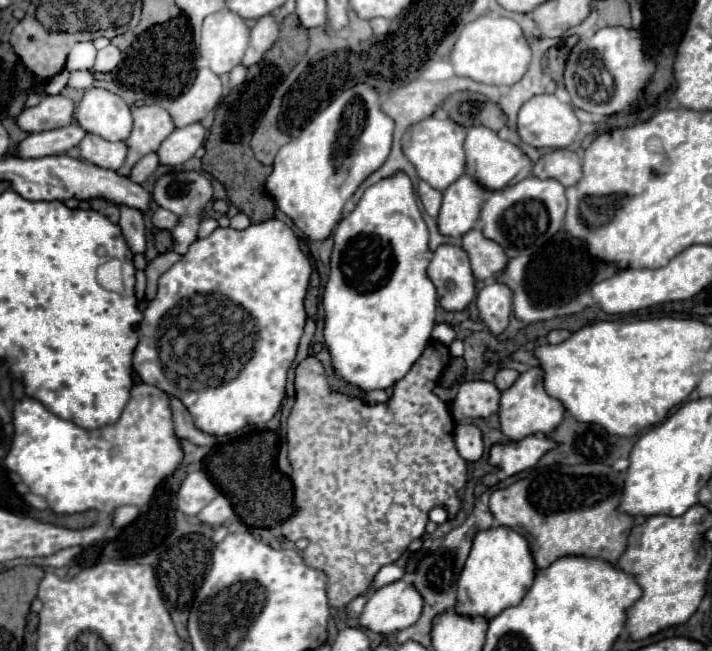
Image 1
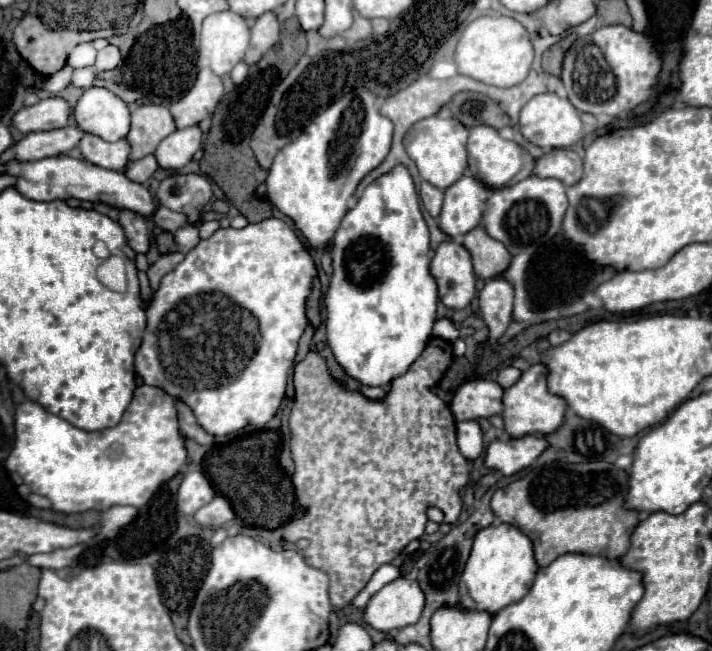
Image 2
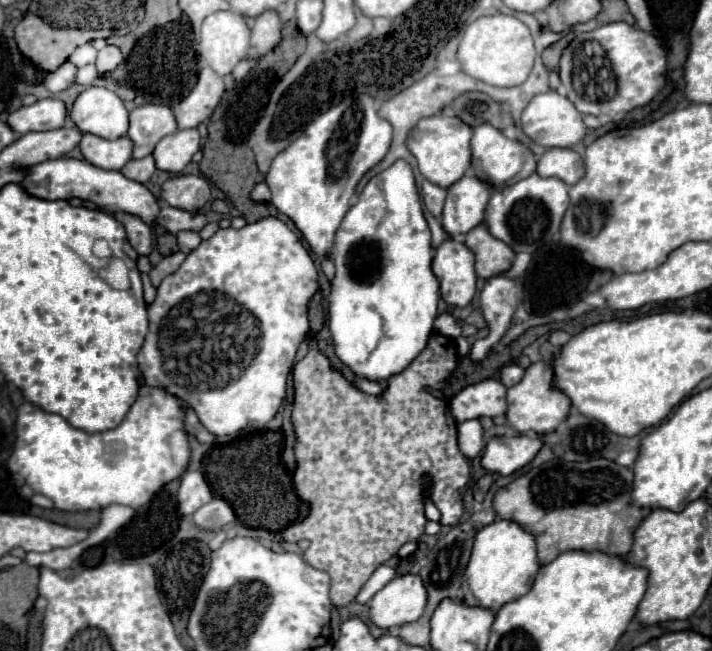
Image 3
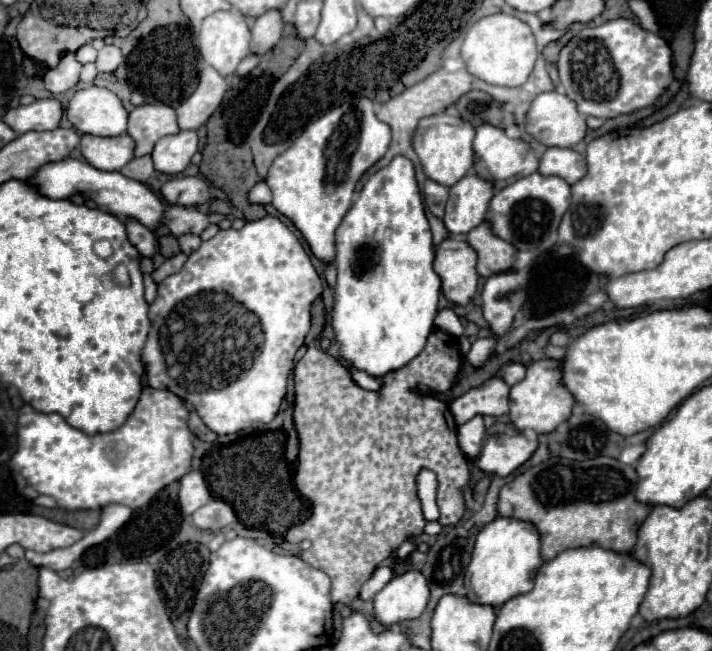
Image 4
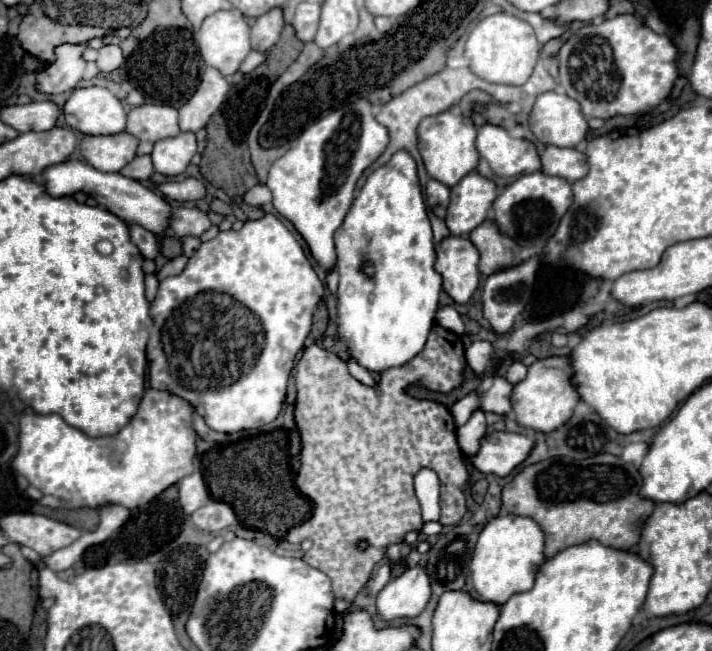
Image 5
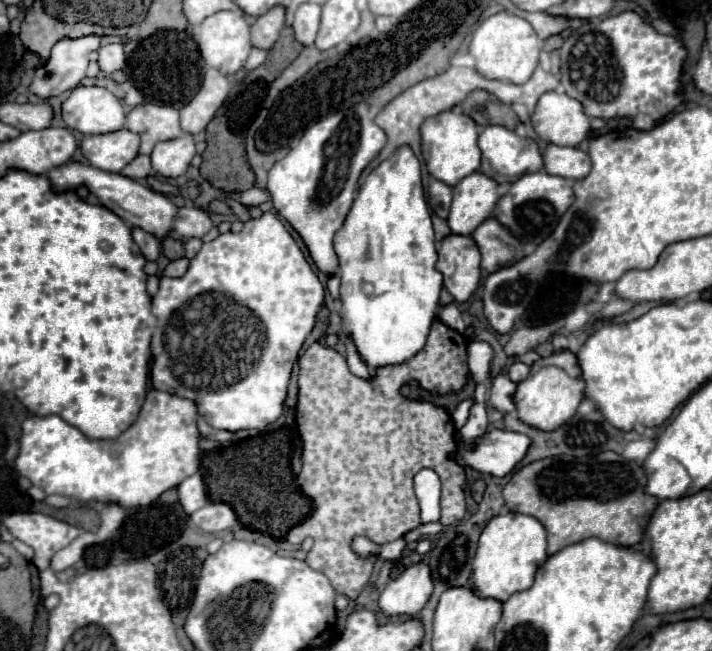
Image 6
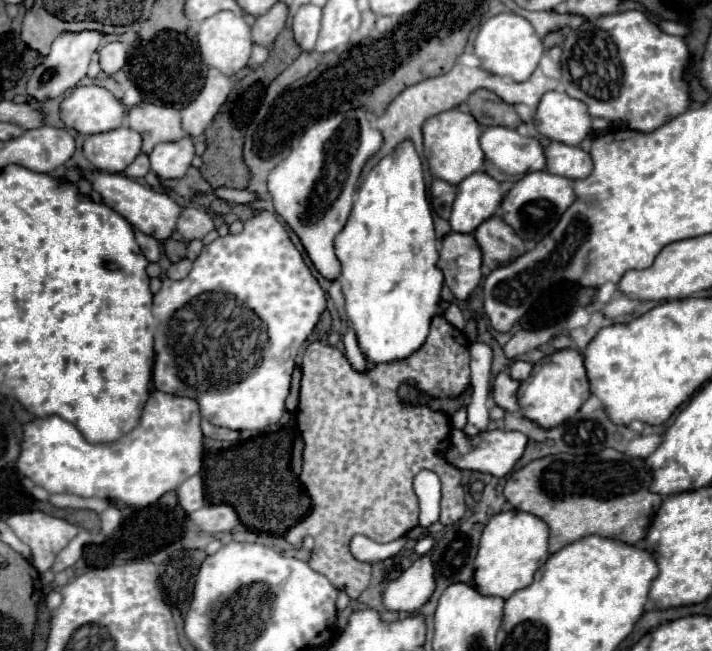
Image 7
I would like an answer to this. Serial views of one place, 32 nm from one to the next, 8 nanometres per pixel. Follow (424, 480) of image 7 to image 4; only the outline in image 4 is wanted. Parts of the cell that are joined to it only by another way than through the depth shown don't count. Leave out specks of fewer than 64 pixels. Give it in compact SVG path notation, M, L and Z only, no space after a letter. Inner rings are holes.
M422 470L416 478L418 482L418 498L422 502L424 520L438 520L440 510L436 504L436 492L438 492L438 480L430 470Z

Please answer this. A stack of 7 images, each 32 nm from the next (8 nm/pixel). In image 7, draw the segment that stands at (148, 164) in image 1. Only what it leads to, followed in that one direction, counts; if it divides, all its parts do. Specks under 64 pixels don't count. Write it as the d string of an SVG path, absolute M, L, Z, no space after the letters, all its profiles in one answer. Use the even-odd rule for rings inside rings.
M140 154L140 156L124 170L124 174L126 174L128 178L142 178L142 176L148 174L148 170L150 170L150 162L148 162L146 154Z

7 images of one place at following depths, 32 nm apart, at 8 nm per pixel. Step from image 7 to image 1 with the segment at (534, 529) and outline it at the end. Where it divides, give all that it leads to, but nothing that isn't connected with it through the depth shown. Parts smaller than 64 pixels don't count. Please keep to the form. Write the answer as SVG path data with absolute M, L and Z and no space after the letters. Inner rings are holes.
M492 526L476 534L470 556L458 580L458 600L456 612L474 616L482 614L488 618L498 616L502 608L518 604L522 596L528 592L534 580L536 564L532 558L532 550L528 540L508 526Z

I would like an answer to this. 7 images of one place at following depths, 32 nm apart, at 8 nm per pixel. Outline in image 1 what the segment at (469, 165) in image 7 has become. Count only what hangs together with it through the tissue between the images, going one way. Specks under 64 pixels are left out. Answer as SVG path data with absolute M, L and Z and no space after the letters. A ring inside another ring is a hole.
M430 116L406 130L406 136L402 136L402 150L406 158L416 166L416 172L424 182L428 182L432 188L446 190L454 180L458 180L464 174L466 166L464 140L466 140L466 128L462 128L450 118L438 120Z

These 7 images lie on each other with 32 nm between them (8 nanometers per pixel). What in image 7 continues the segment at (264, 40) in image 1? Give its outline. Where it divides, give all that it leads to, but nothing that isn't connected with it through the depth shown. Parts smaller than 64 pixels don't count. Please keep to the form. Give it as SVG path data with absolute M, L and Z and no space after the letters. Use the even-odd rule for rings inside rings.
M284 2L274 4L266 14L258 16L252 26L252 40L262 46L270 46L282 32L288 16L288 6Z

